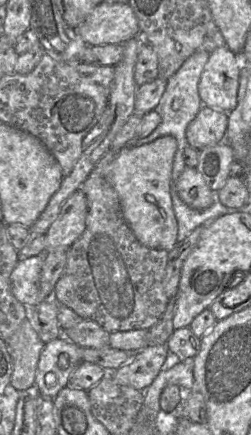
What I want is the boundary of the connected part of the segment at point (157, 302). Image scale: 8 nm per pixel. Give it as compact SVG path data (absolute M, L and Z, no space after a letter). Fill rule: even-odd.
M119 151L107 152L99 160L99 162L96 164L95 168L92 170L88 178L82 183L80 187L80 190L84 192L87 199L88 211L85 220L85 230L81 234L81 236L67 249L66 265L64 272L54 287L55 301L70 308L76 314L78 314L82 319L95 321L109 333L139 330L139 329L146 329L146 330L150 329L160 321L170 300L166 296L163 286L169 253L165 250L148 248L142 245L137 240L137 238L135 237L134 233L132 232L131 228L129 227L129 225L127 224L122 215L119 197L110 184L110 166L113 163L114 159L116 158L118 152Z

